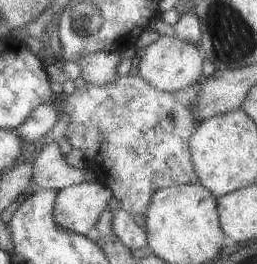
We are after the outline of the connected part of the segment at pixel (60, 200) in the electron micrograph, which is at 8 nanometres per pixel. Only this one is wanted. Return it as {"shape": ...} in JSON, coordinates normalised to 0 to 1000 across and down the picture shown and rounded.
{"shape":[[[393,686],[300,693],[226,720],[202,830],[296,890],[331,890],[412,792],[436,727]]]}

